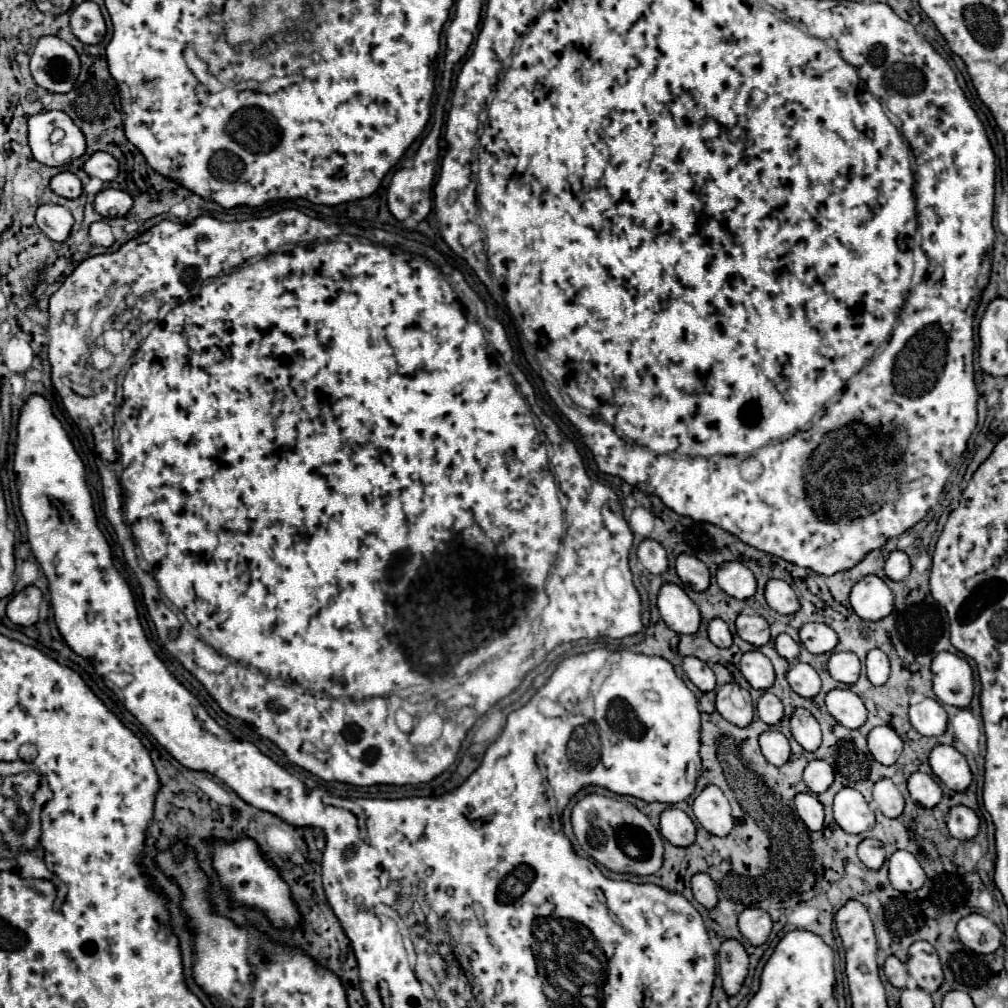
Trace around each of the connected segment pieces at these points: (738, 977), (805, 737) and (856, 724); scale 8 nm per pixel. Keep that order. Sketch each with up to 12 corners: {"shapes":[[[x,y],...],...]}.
{"shapes":[[[727,939],[719,949],[719,975],[727,997],[747,977],[743,945]],[[807,709],[791,717],[795,741],[809,753],[821,745],[821,727]],[[849,689],[827,693],[829,713],[849,729],[867,719],[863,701]]]}

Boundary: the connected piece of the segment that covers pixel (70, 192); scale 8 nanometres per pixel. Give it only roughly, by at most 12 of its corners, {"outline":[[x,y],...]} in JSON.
{"outline":[[63,171],[51,179],[51,191],[77,199],[83,185],[75,173]]}

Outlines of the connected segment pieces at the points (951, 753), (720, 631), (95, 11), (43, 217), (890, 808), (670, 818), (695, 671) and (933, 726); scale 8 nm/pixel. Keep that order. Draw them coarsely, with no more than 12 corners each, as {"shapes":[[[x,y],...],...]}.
{"shapes":[[[951,745],[931,751],[933,773],[953,791],[971,785],[967,759]],[[721,619],[709,623],[709,639],[723,649],[733,645],[727,623]],[[85,1],[71,13],[71,31],[85,45],[103,41],[99,5]],[[41,205],[37,225],[51,241],[67,241],[75,219],[65,207]],[[891,779],[875,783],[873,799],[881,813],[895,819],[905,799]],[[667,809],[661,835],[675,847],[695,841],[695,825],[687,813]],[[685,657],[683,671],[699,691],[715,689],[715,673],[697,657]],[[935,699],[909,707],[913,727],[927,737],[943,735],[947,713]]]}

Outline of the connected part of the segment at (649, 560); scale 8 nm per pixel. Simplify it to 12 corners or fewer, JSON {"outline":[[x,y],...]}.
{"outline":[[645,539],[637,557],[651,575],[669,569],[665,549]]}

